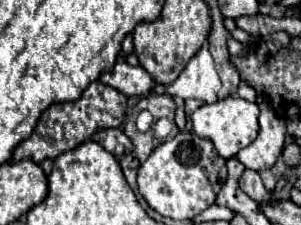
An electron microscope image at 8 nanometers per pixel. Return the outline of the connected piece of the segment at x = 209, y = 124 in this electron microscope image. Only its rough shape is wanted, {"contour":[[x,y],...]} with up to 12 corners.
{"contour":[[225,98],[193,112],[193,132],[227,160],[257,138],[259,106]]}

